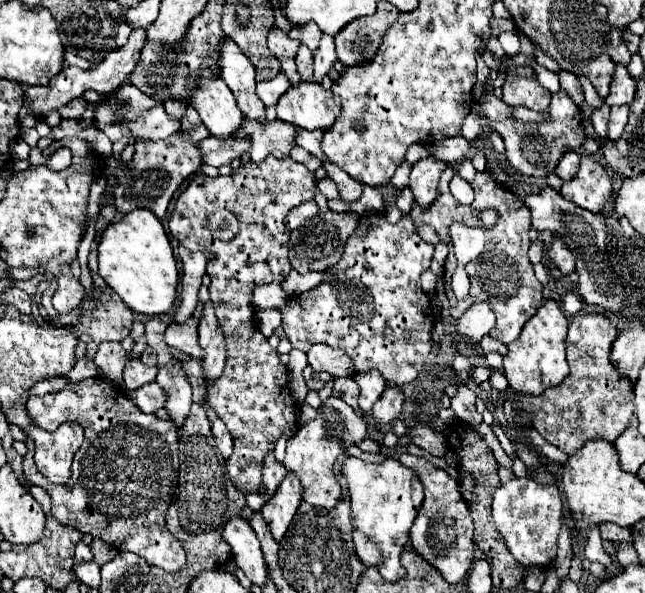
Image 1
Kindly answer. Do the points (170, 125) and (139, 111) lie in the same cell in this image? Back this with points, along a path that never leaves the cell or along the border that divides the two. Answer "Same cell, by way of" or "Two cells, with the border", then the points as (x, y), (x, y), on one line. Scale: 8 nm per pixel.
Same cell, by way of (155, 118)

